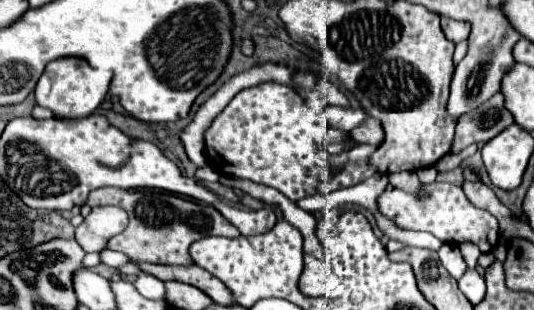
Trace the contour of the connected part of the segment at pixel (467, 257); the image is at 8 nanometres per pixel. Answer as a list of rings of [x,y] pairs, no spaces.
[[[462,243],[462,245],[458,245],[458,249],[460,249],[466,265],[468,265],[470,269],[474,269],[474,267],[476,267],[476,259],[480,257],[480,249],[478,249],[476,245],[472,245],[472,243]]]

